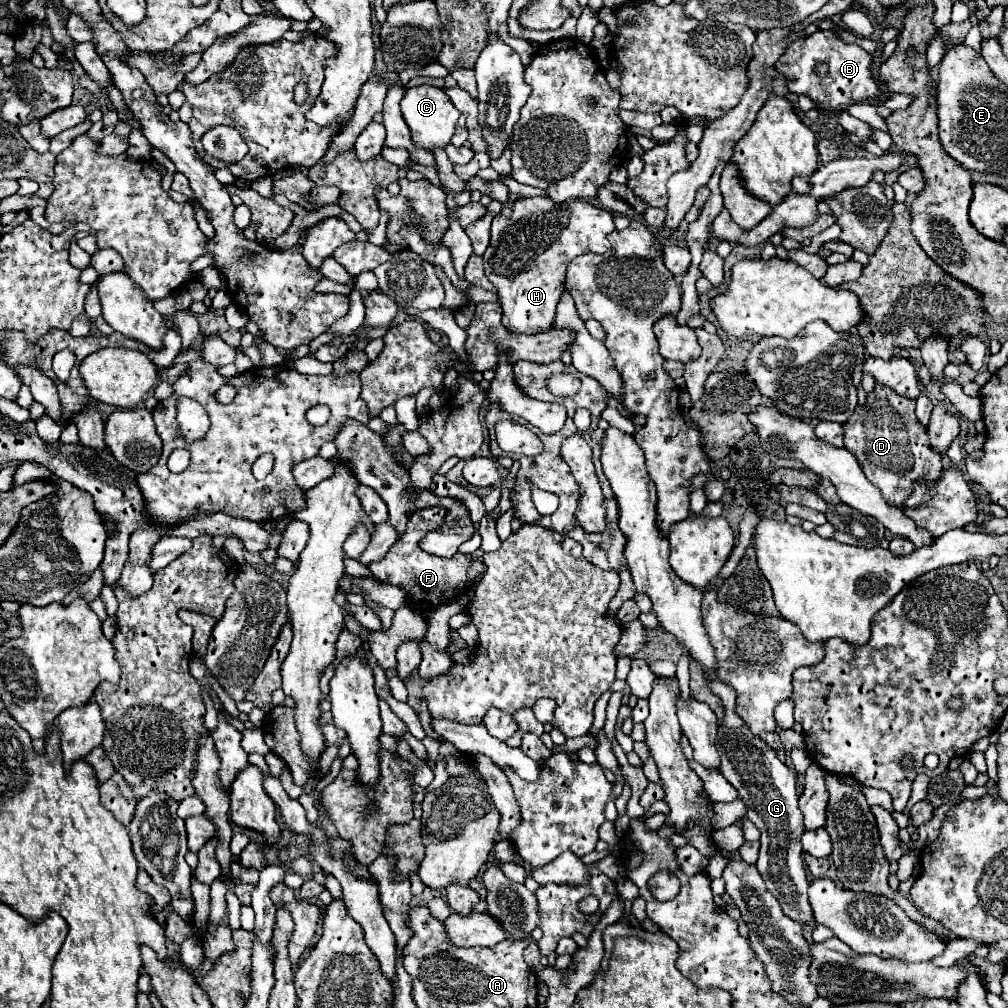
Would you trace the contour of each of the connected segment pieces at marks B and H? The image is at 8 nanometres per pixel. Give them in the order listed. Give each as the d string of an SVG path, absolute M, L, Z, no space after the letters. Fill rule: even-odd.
M819 30L807 36L807 40L795 40L777 60L775 68L787 76L787 86L791 92L807 94L811 100L817 102L819 108L837 112L853 102L881 96L881 86L877 80L873 80L871 74L871 62L873 62L871 54L865 52L861 46L845 44L833 30ZM817 62L829 64L827 76L815 74Z
M517 198L511 216L495 216L491 244L483 254L485 276L497 286L503 326L515 334L541 334L553 328L565 270L581 254L609 250L607 234L615 230L615 216L583 200L555 204L551 198Z

